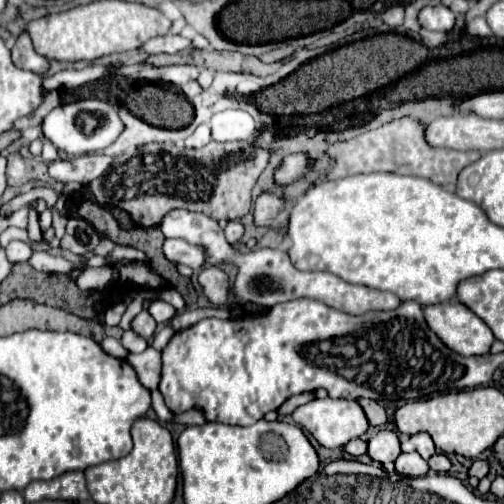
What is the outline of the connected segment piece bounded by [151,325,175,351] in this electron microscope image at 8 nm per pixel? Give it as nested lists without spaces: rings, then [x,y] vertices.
[[[163,325],[163,327],[155,333],[155,337],[153,337],[153,343],[151,343],[151,345],[153,345],[157,351],[161,351],[161,349],[169,343],[169,339],[173,337],[173,333],[175,333],[175,331],[173,331],[169,325]]]

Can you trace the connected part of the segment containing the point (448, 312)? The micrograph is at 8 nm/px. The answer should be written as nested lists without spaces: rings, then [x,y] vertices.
[[[443,301],[425,307],[427,325],[431,331],[459,355],[483,355],[495,341],[491,329],[465,305]]]

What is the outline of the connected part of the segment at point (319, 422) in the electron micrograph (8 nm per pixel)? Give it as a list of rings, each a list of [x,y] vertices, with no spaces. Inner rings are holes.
[[[331,397],[313,399],[313,401],[297,407],[291,417],[297,425],[305,427],[323,447],[329,447],[329,449],[343,447],[351,439],[365,435],[365,431],[369,427],[361,405],[357,401],[349,401],[349,399],[331,399]]]

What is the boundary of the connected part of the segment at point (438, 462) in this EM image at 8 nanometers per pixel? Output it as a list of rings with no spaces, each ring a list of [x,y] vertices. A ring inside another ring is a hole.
[[[435,453],[429,459],[429,469],[435,471],[435,473],[447,473],[451,469],[451,461],[443,453]]]

